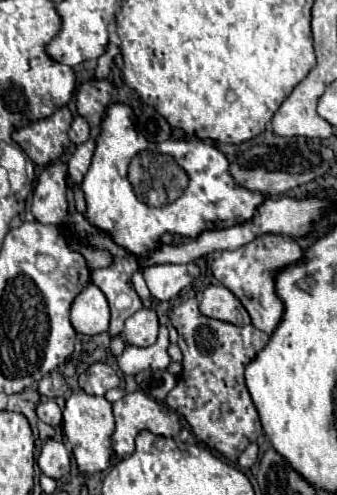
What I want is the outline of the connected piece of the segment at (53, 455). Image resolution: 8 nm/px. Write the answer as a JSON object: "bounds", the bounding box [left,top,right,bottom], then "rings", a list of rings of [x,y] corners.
{"bounds":[37,439,71,479],"rings":[[[49,439],[49,441],[43,445],[37,463],[39,463],[39,469],[41,469],[47,477],[61,479],[63,475],[69,473],[71,453],[69,453],[69,449],[67,449],[61,441]]]}

